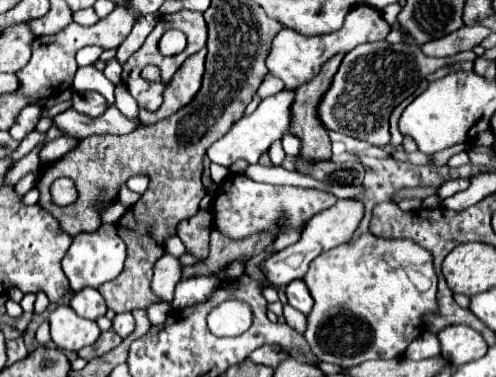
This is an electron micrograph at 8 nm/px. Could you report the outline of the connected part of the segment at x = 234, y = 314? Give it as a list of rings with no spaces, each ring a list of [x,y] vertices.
[[[224,301],[220,303],[210,315],[208,315],[208,327],[214,335],[226,337],[226,335],[240,335],[250,327],[250,307],[242,301]]]

